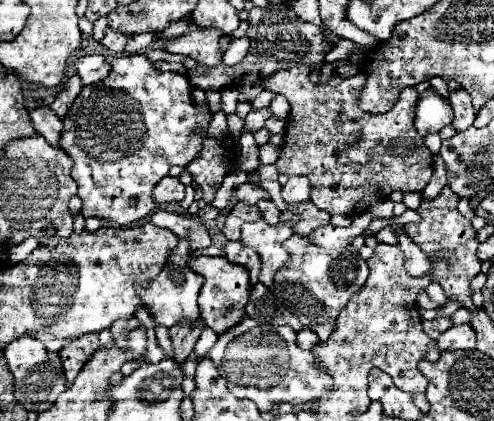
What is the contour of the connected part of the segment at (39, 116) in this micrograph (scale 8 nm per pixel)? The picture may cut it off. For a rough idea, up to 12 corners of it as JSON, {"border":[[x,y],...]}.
{"border":[[48,106],[30,112],[34,130],[60,146],[62,120]]}

